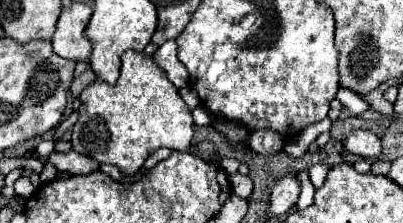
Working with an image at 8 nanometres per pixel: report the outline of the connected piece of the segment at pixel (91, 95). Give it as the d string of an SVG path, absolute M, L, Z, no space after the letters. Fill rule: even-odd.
M126 51L122 55L122 71L116 85L94 81L80 93L80 109L78 109L78 121L72 131L72 145L74 145L74 151L92 157L98 163L110 163L120 167L122 173L134 175L142 167L146 157L160 147L168 147L174 151L188 151L192 135L194 135L192 113L186 107L174 83L170 83L166 73L156 65L154 57L142 51L140 53Z

